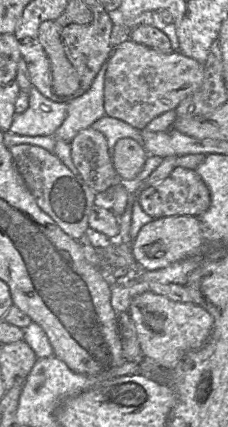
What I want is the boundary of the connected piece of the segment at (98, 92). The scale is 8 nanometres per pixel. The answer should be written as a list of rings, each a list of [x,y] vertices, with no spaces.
[[[104,62],[90,88],[67,104],[67,115],[54,134],[55,139],[71,142],[83,129],[105,116],[104,85],[107,63]]]

